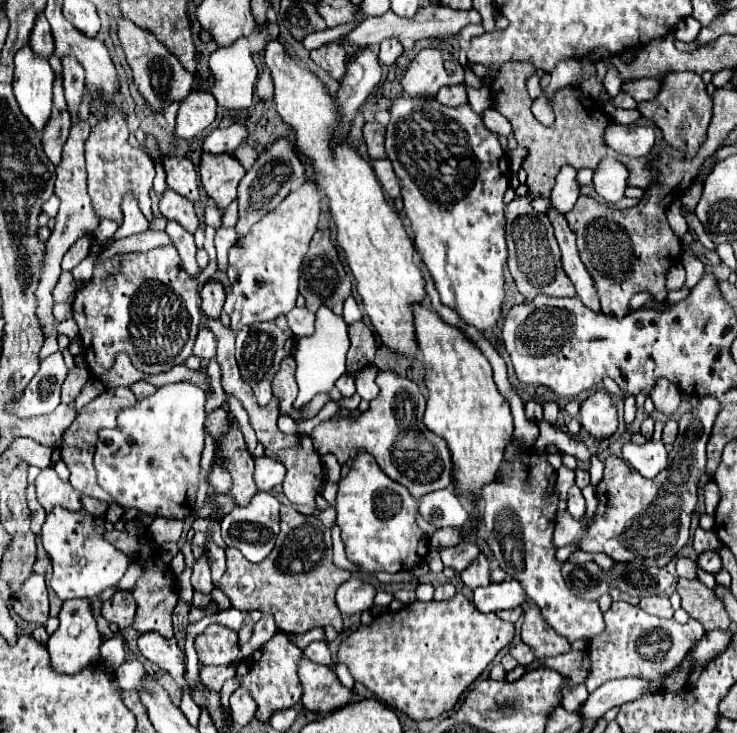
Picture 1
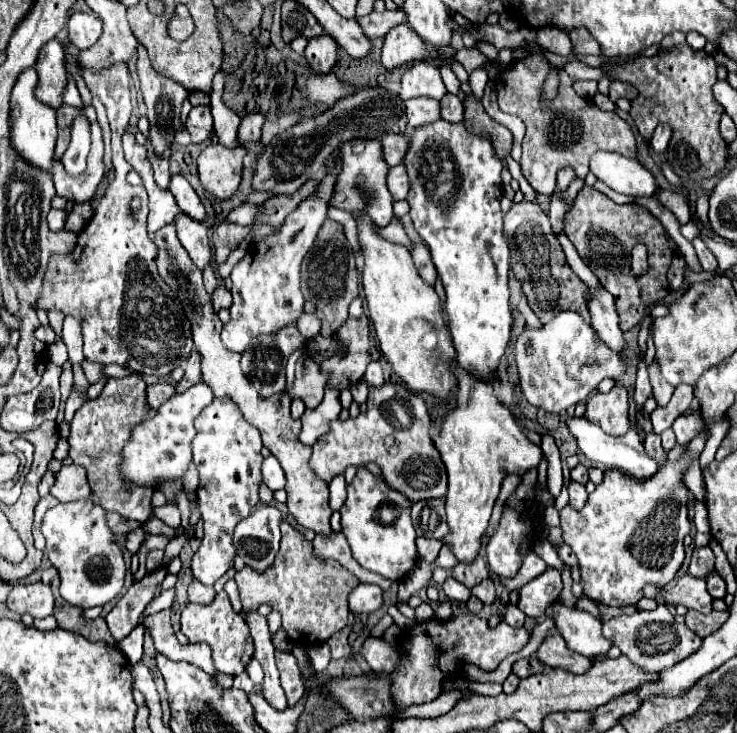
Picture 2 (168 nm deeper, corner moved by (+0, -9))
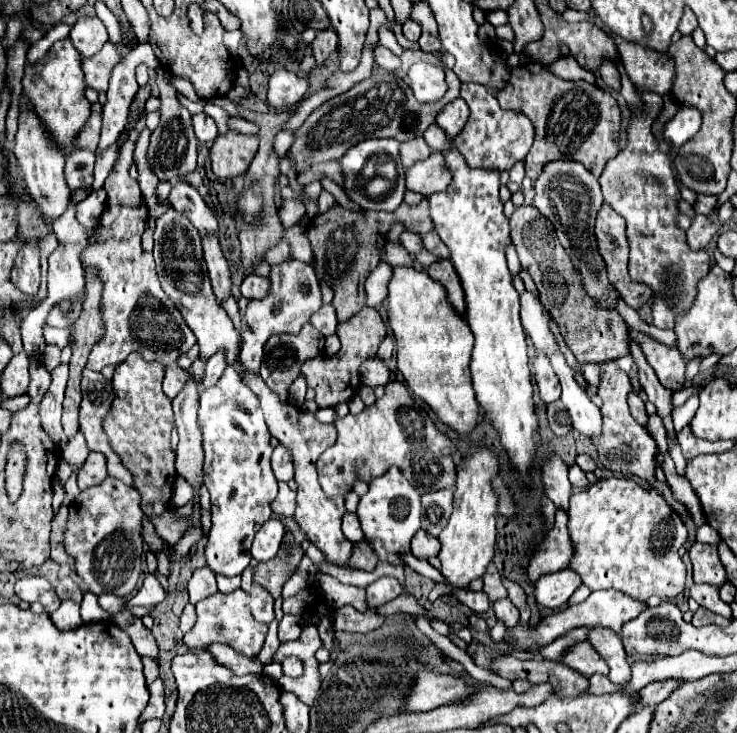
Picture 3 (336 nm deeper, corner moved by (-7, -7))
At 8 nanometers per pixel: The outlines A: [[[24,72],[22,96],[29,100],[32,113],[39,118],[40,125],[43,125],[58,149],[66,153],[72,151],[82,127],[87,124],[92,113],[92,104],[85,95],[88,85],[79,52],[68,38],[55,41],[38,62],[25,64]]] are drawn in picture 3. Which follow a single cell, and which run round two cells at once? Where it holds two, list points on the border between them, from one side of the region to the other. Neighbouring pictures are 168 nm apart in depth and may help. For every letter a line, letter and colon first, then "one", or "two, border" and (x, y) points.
A: one

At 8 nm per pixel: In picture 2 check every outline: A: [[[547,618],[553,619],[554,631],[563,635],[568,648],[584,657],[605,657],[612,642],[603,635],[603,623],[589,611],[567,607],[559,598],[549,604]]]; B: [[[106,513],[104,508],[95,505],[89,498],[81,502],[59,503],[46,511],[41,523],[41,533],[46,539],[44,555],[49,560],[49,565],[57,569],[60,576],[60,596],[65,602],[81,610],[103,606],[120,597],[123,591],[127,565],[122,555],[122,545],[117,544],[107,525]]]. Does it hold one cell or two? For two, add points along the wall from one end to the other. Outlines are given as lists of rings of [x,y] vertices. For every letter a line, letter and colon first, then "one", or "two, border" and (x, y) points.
A: one
B: one

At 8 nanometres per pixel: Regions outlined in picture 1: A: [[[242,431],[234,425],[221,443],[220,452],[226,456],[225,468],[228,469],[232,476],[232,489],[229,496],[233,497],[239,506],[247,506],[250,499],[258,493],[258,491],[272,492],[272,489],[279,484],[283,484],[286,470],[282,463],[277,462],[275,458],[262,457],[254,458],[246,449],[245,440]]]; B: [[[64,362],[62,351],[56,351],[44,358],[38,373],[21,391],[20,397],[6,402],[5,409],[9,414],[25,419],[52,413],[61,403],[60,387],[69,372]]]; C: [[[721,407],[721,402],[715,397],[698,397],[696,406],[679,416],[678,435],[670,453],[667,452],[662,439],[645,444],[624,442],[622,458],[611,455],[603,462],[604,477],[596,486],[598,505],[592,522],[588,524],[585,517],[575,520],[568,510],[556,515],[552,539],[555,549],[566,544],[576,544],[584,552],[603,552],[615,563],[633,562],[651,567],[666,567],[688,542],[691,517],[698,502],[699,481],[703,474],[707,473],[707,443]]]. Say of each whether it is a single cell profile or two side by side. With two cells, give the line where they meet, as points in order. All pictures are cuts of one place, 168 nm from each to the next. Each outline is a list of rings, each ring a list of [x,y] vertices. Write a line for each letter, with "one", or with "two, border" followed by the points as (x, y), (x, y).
A: two, border (255, 458), (252, 476), (258, 490)
B: one
C: two, border (668, 452), (667, 464), (654, 477), (650, 478), (642, 475), (621, 458)

